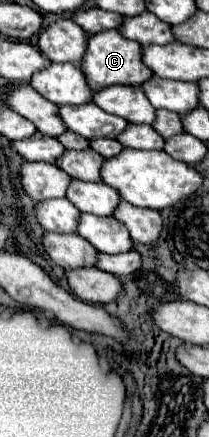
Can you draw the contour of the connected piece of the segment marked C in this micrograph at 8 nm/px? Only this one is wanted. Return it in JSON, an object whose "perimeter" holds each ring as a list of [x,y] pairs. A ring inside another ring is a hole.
{"perimeter":[[[105,30],[101,34],[89,36],[87,50],[83,54],[79,68],[95,92],[103,90],[111,84],[137,84],[137,86],[141,86],[141,82],[145,82],[147,78],[153,76],[153,72],[147,66],[143,66],[143,62],[141,62],[141,46],[133,40],[123,38],[117,30]]]}

